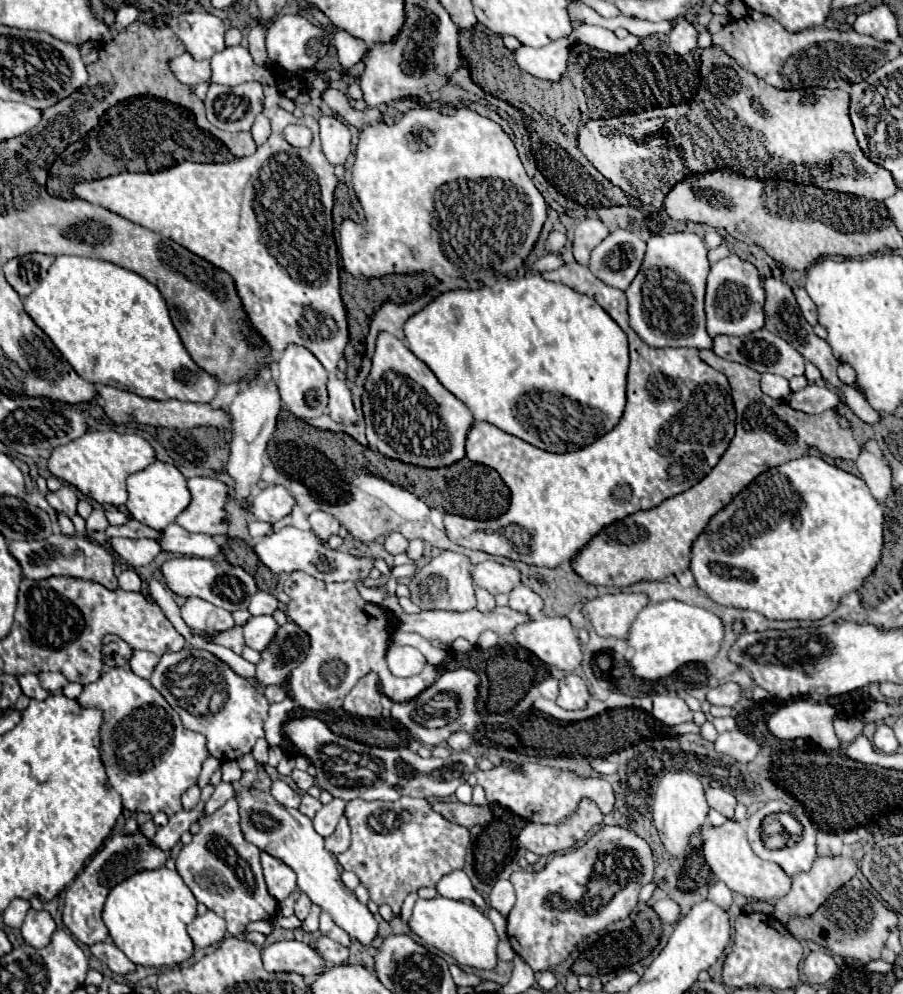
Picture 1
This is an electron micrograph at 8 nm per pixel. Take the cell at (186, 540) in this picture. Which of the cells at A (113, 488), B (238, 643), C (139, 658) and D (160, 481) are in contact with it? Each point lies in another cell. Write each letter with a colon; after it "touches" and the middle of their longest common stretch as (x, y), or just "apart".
A: apart
B: apart
C: apart
D: touches (167, 525)

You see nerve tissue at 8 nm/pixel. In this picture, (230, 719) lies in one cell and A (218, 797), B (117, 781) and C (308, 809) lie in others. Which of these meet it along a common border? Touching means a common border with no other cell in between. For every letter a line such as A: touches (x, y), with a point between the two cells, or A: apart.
A: apart
B: touches (179, 716)
C: apart

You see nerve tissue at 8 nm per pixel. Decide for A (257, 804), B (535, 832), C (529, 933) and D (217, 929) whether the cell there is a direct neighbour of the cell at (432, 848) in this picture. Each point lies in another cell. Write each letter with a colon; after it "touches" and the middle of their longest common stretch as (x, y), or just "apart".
A: touches (337, 862)
B: apart
C: apart
D: apart

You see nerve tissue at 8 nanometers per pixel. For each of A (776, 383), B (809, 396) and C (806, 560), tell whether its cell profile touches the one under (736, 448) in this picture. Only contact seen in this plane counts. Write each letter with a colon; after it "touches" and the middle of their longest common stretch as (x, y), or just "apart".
A: touches (766, 393)
B: touches (805, 411)
C: touches (734, 498)

